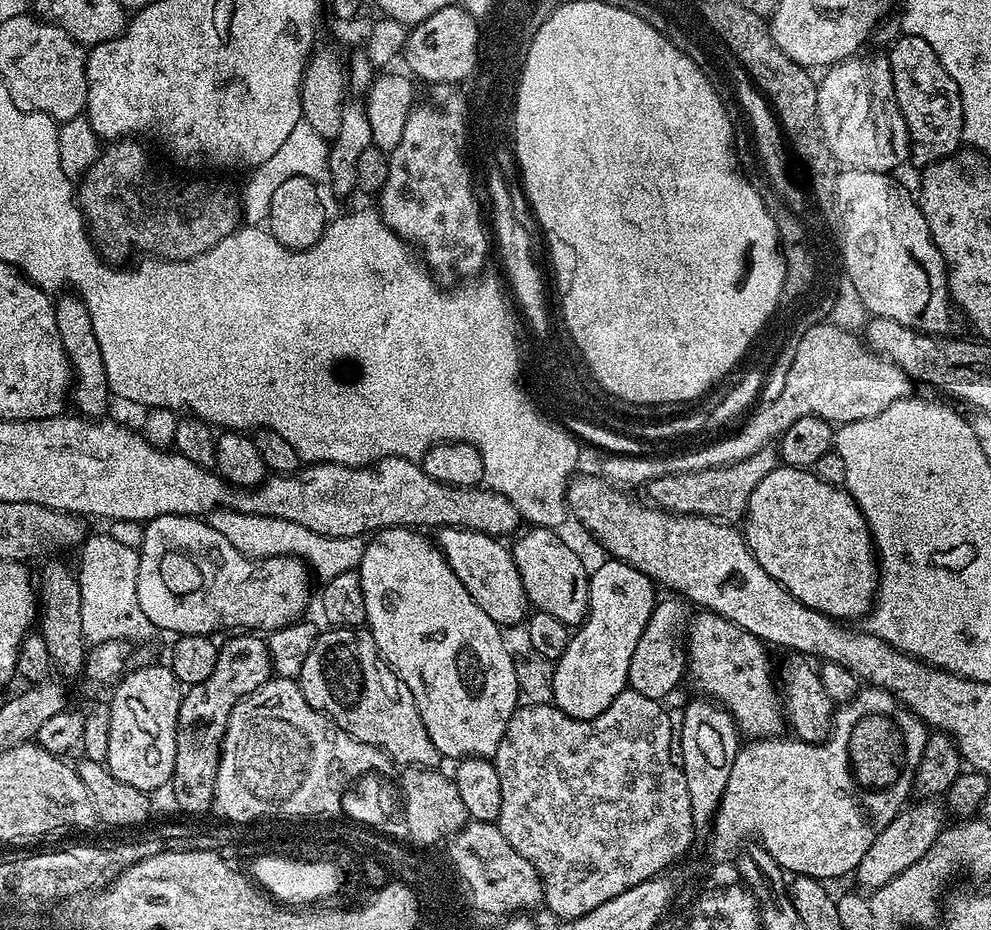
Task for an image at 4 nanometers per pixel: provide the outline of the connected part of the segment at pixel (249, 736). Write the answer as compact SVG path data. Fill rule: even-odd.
M276 676L258 686L258 690L246 694L234 706L220 750L212 802L233 817L257 816L274 811L317 812L319 809L333 809L339 805L341 793L357 777L389 767L389 764L388 756L381 748L358 742L323 712L314 710L314 706L306 702L296 680Z

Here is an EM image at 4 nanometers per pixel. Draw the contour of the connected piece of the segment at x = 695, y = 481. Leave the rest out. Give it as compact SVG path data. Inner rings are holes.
M769 446L750 454L750 458L742 458L733 464L707 468L697 472L673 472L667 476L659 476L651 481L651 499L665 512L677 512L679 516L709 516L712 520L736 522L748 509L750 494L754 494L754 486L766 478L778 467L778 452Z

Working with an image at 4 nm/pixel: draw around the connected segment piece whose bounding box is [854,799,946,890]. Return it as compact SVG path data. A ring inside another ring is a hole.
M935 799L909 803L901 808L894 822L890 822L890 826L882 830L882 834L874 838L870 850L866 850L866 855L862 862L858 862L854 873L854 879L864 887L864 890L881 888L883 884L902 874L902 870L914 866L918 858L928 856L932 847L937 847L940 834L946 827L946 812L941 805L940 809L936 804L939 803Z

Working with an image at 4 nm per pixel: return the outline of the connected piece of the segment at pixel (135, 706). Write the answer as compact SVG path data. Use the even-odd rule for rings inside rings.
M167 663L148 664L131 672L132 669L115 685L116 693L108 704L110 742L106 746L104 763L118 782L126 782L126 786L152 794L155 788L163 784L165 787L174 774L182 685Z

